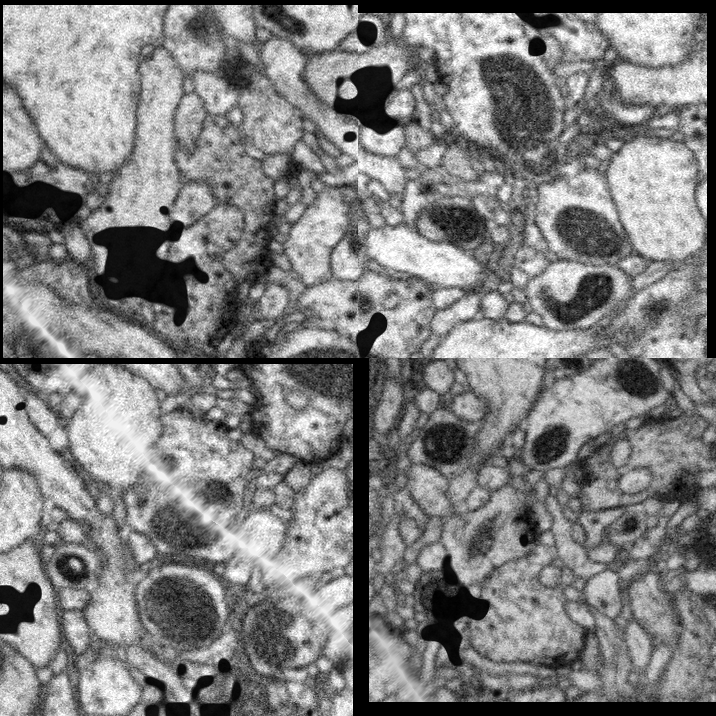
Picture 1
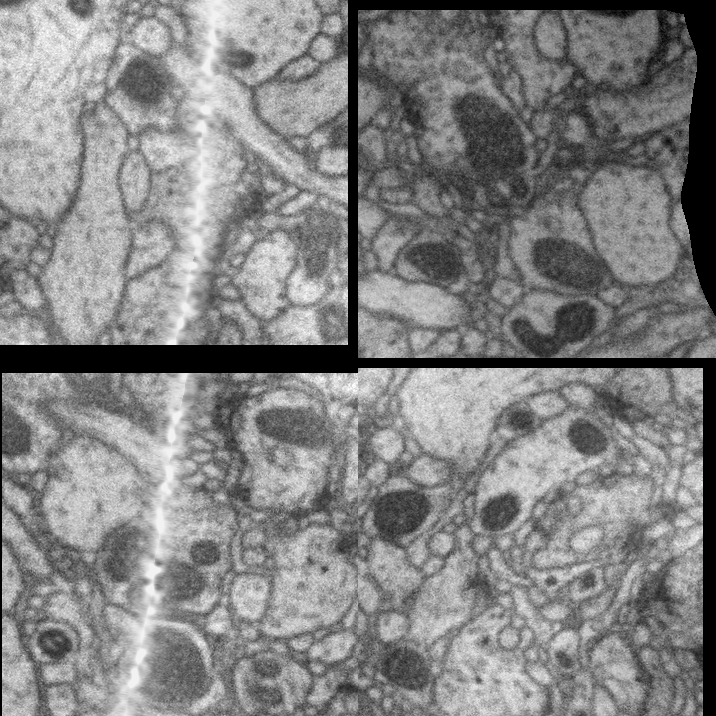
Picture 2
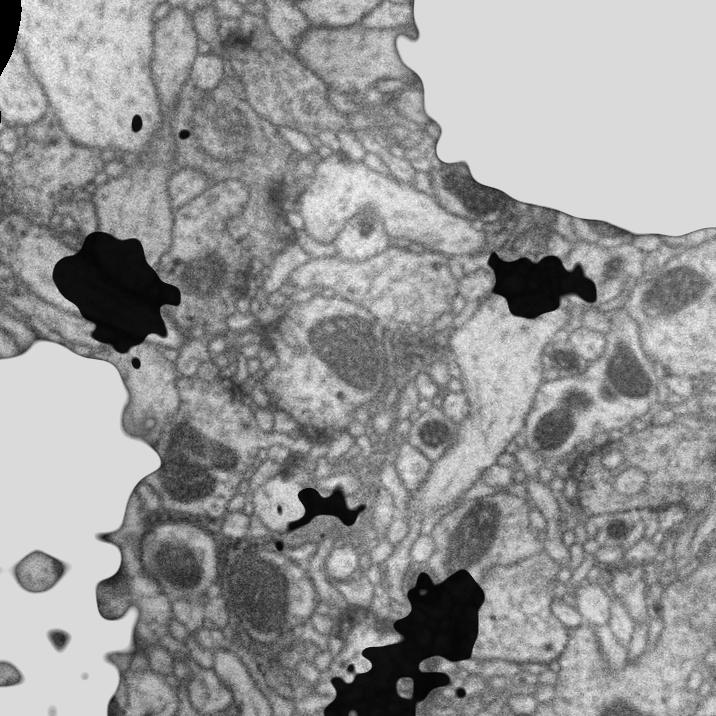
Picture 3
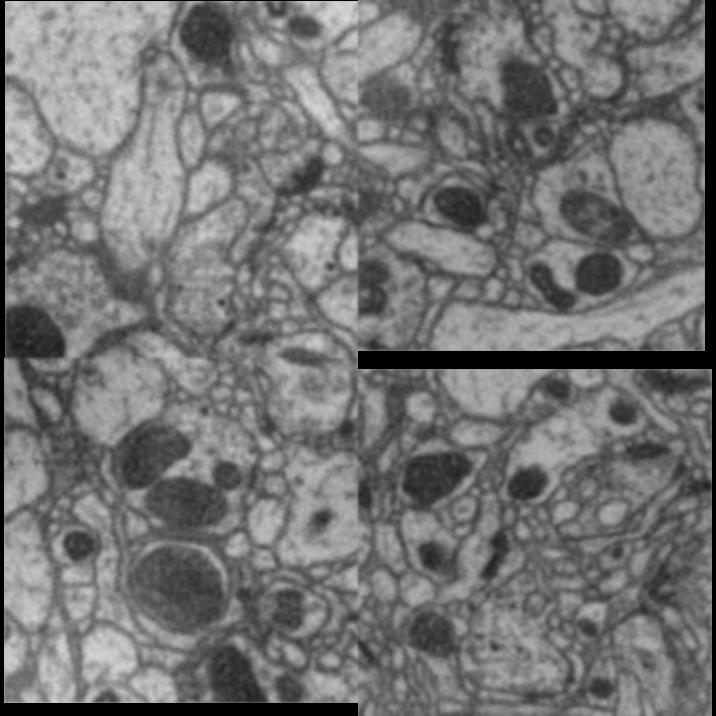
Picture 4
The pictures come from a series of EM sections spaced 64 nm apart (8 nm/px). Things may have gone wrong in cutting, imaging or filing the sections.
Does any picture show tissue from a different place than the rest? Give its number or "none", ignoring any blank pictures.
none

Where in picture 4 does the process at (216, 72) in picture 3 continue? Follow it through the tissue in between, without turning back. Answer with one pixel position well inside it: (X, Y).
(192, 135)

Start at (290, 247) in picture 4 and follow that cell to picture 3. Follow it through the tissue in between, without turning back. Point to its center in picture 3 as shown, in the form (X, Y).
(340, 189)

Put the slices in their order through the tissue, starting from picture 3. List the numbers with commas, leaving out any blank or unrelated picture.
3, 1, 2, 4

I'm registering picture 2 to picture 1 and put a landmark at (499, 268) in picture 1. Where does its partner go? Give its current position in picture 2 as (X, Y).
(479, 305)

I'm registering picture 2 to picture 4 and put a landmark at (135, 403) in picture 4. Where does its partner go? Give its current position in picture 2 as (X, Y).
(106, 499)

